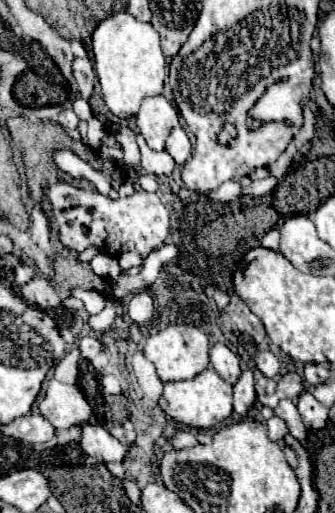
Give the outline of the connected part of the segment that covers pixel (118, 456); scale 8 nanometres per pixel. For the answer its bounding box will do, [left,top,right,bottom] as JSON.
[79,422,125,462]

